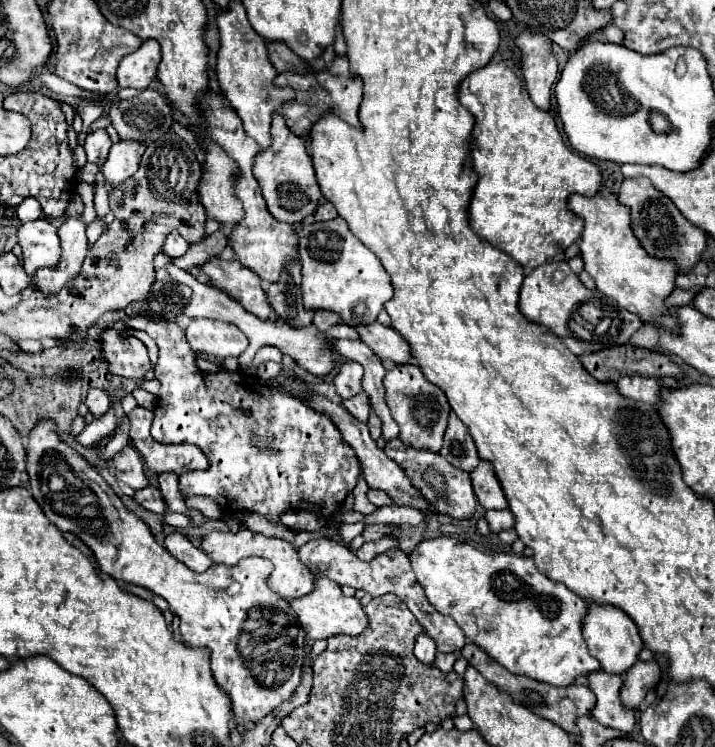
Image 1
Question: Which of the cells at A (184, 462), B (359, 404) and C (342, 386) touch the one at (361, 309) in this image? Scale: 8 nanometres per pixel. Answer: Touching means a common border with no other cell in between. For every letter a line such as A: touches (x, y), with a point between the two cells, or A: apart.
A: apart
B: apart
C: apart

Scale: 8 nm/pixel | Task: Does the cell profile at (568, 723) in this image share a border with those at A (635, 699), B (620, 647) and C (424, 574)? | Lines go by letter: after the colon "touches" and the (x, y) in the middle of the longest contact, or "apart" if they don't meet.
A: apart
B: apart
C: touches (514, 672)

